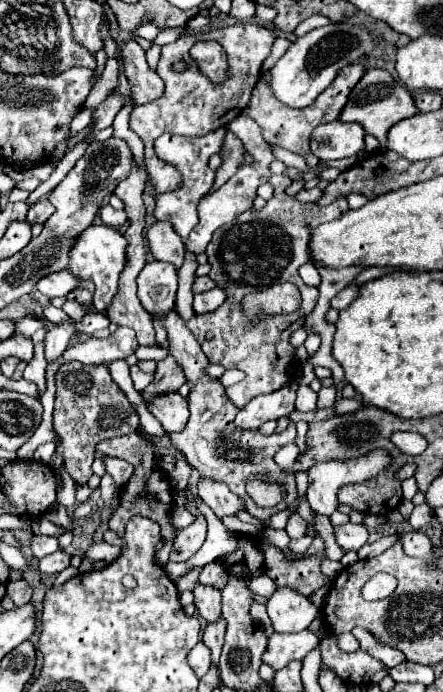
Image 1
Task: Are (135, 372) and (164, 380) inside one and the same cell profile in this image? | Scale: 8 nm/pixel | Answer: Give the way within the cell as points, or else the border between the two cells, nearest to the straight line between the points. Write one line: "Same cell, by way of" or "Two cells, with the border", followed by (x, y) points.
Two cells, with the border (141, 393), (143, 392), (143, 389), (147, 387), (147, 385), (150, 385), (153, 382), (153, 379), (155, 379), (154, 374)

